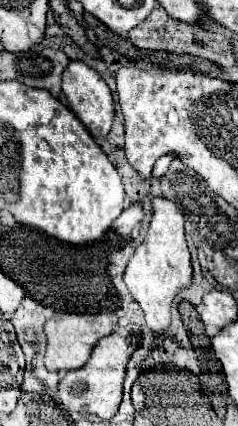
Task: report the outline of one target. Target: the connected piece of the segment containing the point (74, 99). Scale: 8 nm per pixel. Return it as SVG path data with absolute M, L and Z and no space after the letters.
M71 60L67 68L63 70L63 84L61 84L63 96L69 104L69 108L77 114L77 118L87 126L87 130L93 136L101 136L111 130L113 118L115 118L115 106L113 106L113 96L105 80L99 76L97 70L87 66L83 60Z

